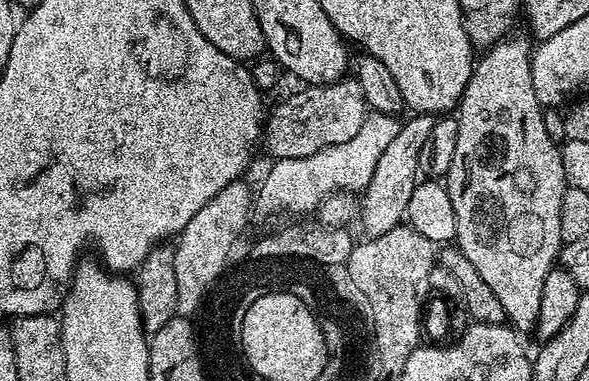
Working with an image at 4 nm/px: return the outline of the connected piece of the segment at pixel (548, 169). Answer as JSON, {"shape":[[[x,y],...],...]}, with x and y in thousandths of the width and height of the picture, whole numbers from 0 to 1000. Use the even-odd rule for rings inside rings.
{"shape":[[[879,89],[866,92],[862,100],[844,108],[835,126],[822,139],[823,147],[808,160],[803,192],[793,215],[793,226],[783,249],[783,270],[774,286],[772,302],[779,331],[779,365],[772,370],[772,404],[766,415],[766,446],[752,465],[756,496],[766,520],[766,543],[772,549],[772,593],[776,596],[774,648],[793,667],[800,698],[813,709],[813,730],[827,740],[829,756],[837,764],[840,782],[854,801],[857,837],[879,874],[903,874],[912,856],[912,827],[915,824],[915,790],[922,774],[922,740],[929,719],[949,682],[949,664],[956,648],[956,633],[949,614],[949,541],[956,541],[956,509],[963,491],[959,459],[956,457],[956,425],[952,423],[952,391],[949,378],[935,367],[924,331],[922,278],[915,257],[908,257],[908,226],[902,215],[902,115],[896,115]]]}

